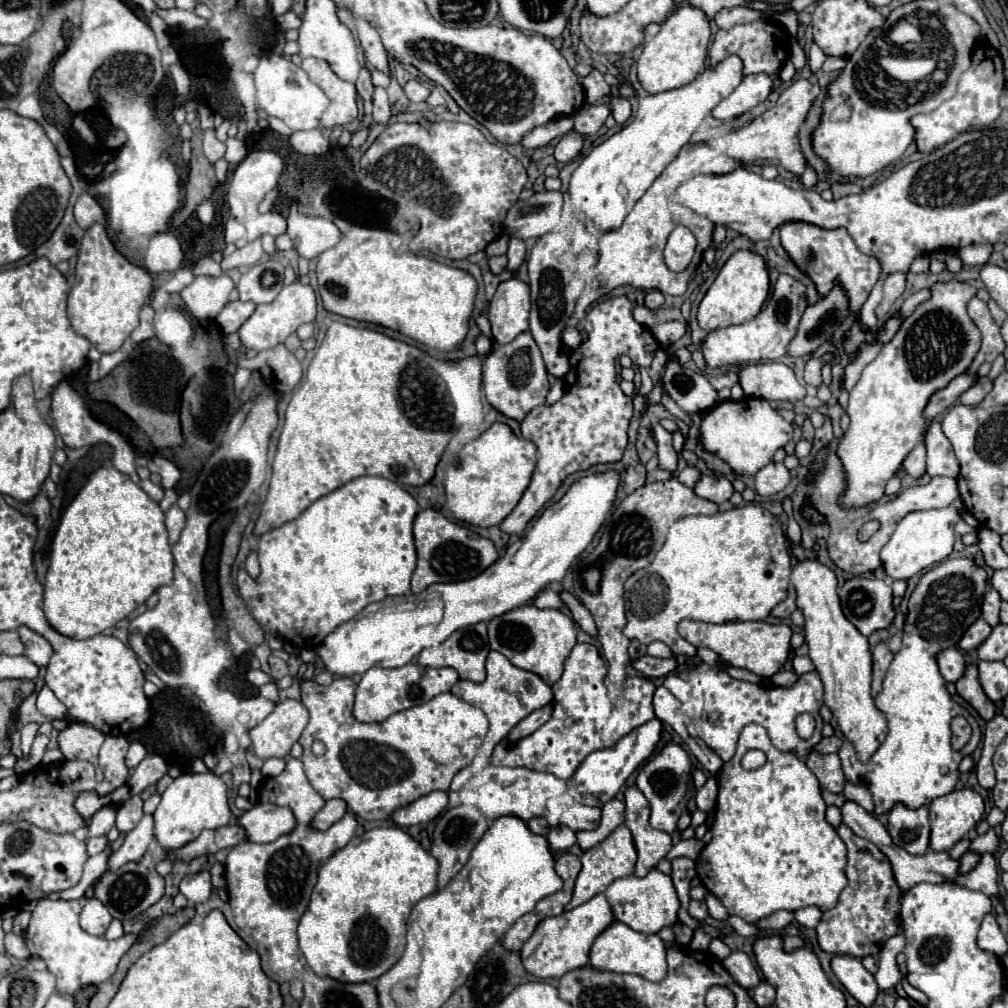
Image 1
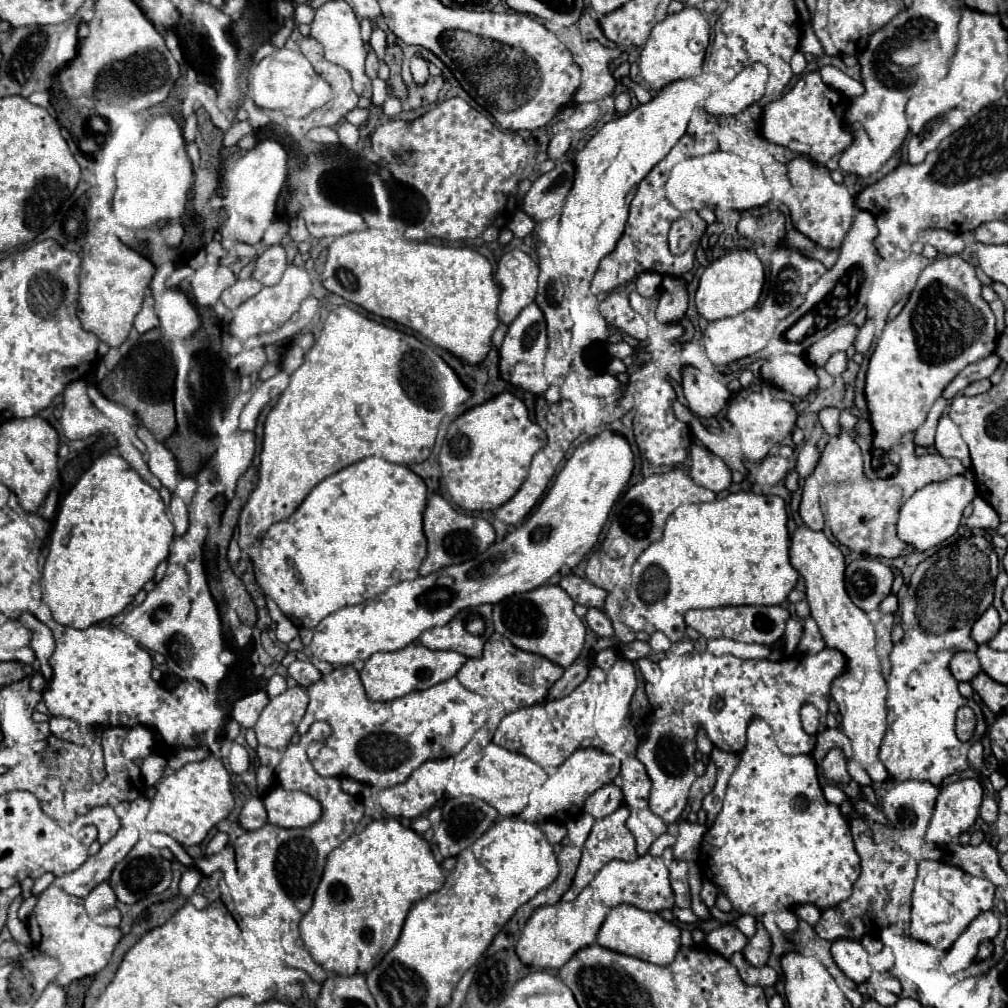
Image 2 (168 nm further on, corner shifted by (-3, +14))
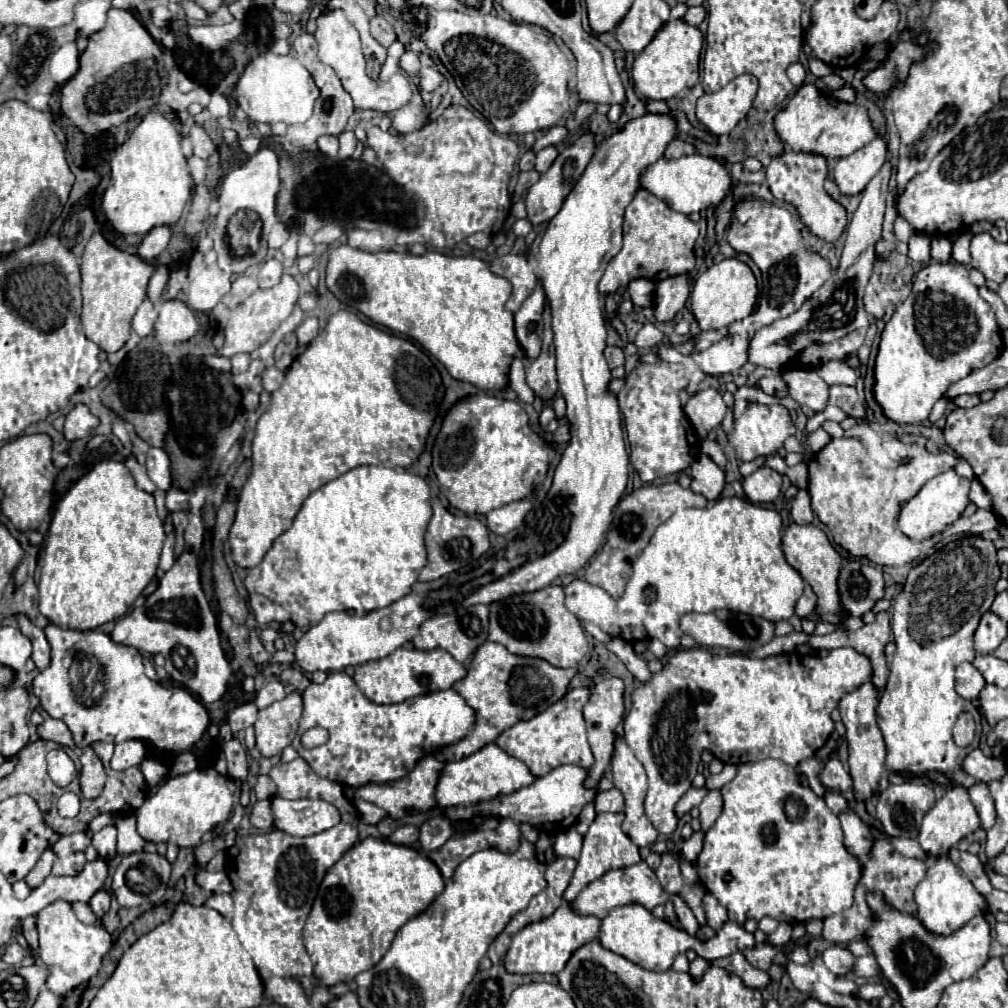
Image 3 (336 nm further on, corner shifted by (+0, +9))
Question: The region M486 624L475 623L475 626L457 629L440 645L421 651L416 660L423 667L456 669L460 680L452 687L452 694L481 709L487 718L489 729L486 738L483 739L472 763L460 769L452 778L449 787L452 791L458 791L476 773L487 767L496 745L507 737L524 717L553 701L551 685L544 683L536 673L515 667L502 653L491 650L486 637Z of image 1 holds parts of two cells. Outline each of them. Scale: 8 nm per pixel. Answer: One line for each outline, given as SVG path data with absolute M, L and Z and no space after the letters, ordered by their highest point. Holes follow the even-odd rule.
M475 623L475 626L457 629L440 645L421 651L416 661L434 669L452 667L460 680L482 682L486 677L485 661L491 651L486 624Z
M489 651L485 661L486 677L480 683L474 681L459 680L452 687L452 694L460 699L481 709L487 718L489 729L482 745L478 748L478 753L468 767L463 767L452 778L449 789L458 791L464 783L470 780L476 773L482 771L490 763L492 752L504 737L518 725L524 717L530 715L536 709L544 707L547 703L553 701L553 689L548 683L544 683L540 676L525 669L515 667L510 660L498 651Z

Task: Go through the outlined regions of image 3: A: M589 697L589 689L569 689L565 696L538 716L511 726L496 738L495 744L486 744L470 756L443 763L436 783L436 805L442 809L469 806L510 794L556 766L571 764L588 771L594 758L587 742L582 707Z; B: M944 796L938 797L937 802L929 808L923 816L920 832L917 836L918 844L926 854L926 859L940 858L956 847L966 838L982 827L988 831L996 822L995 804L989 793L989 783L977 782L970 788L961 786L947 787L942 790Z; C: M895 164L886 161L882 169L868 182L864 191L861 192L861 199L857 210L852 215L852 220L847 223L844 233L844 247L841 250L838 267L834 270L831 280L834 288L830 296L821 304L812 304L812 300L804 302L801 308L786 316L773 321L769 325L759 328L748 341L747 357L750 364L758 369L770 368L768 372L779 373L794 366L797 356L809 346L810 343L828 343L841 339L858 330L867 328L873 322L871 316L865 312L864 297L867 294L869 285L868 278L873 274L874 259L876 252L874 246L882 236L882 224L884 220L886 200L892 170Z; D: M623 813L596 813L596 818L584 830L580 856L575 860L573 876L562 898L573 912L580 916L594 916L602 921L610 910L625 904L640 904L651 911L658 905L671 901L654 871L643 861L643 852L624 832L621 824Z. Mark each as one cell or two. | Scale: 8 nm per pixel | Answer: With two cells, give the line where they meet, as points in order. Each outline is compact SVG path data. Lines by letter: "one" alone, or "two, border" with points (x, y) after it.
A: two, border (495, 745), (515, 757), (533, 777)
B: two, border (967, 789), (969, 801), (979, 818), (981, 826)
C: one
D: two, border (642, 861), (606, 871), (587, 884), (569, 903)

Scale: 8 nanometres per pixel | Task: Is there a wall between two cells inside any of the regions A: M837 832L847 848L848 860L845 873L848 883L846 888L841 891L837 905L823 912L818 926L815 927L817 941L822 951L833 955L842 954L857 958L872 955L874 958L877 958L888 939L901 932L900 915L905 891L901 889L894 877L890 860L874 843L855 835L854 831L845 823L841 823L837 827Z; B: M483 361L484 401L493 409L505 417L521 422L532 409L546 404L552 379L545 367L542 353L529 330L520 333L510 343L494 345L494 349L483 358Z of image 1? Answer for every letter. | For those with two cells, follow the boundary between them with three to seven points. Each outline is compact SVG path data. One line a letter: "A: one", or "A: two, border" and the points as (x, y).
A: one
B: one

